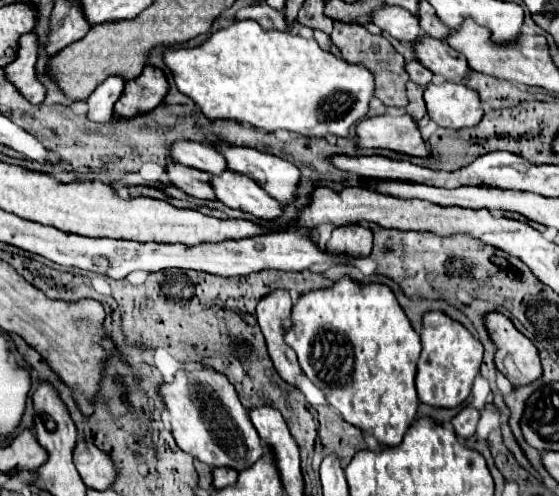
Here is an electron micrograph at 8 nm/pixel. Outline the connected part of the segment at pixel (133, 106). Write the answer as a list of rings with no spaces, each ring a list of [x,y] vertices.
[[[145,66],[137,78],[125,82],[123,96],[115,104],[115,114],[131,118],[141,112],[153,110],[163,100],[167,90],[169,84],[163,70],[155,66]]]

